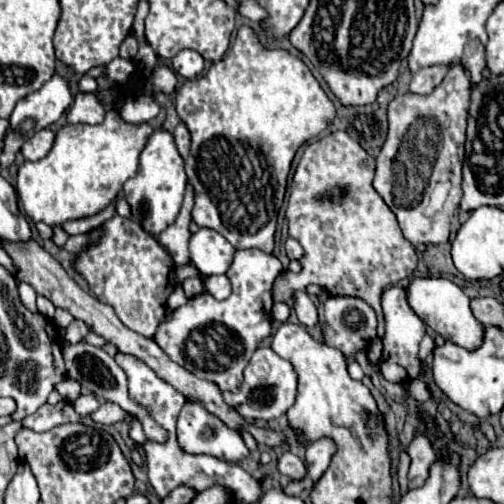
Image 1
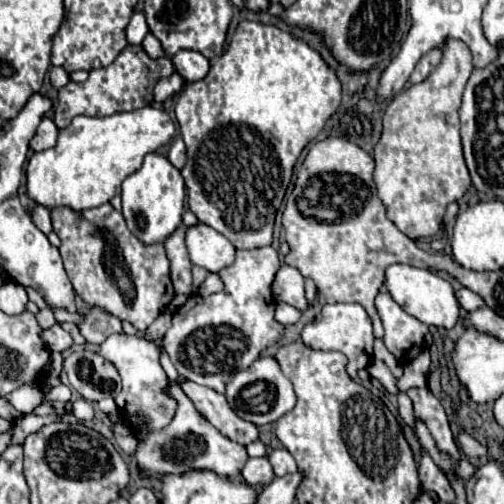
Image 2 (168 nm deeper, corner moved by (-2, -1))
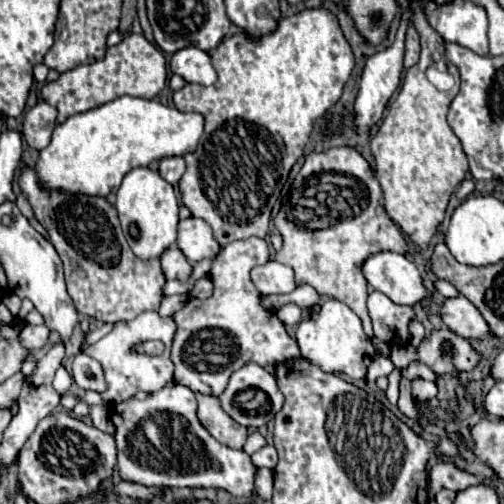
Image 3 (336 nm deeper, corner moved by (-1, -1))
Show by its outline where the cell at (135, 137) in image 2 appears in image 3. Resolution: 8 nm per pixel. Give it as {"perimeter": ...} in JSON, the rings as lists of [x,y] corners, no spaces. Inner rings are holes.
{"perimeter":[[[124,95],[96,109],[72,115],[62,125],[56,125],[50,145],[40,151],[36,169],[46,189],[62,189],[68,193],[106,197],[112,189],[120,187],[124,175],[130,169],[148,167],[152,161],[158,161],[164,157],[184,157],[186,153],[194,153],[202,137],[202,131],[204,131],[204,117],[200,113],[192,113],[192,111],[182,113],[176,107],[166,107],[152,99]]]}

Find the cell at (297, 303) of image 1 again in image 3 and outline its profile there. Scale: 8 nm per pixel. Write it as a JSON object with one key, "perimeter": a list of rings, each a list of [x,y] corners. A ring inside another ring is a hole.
{"perimeter":[[[270,259],[264,265],[258,265],[258,267],[252,269],[252,283],[260,291],[260,295],[290,293],[290,291],[296,289],[292,267],[282,265],[274,259]]]}

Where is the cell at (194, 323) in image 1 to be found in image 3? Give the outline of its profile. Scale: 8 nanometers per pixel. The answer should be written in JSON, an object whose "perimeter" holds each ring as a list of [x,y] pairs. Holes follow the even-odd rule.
{"perimeter":[[[258,237],[232,241],[220,249],[208,273],[214,283],[214,293],[202,301],[188,299],[188,303],[174,315],[178,325],[172,343],[176,383],[186,385],[194,393],[220,395],[226,389],[230,375],[250,361],[266,367],[300,357],[296,341],[286,333],[284,323],[276,313],[260,305],[260,293],[252,285],[250,269],[266,261],[270,261],[268,243]]]}

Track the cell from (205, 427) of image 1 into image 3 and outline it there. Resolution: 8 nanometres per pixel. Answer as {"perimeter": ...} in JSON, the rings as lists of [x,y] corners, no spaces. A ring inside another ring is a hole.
{"perimeter":[[[170,383],[146,399],[132,397],[128,401],[114,403],[110,409],[110,419],[116,427],[116,469],[124,481],[164,487],[214,487],[224,489],[236,497],[252,495],[256,467],[250,455],[218,443],[202,427],[196,417],[196,397],[188,387]],[[148,419],[158,425],[156,443],[152,443],[142,431],[142,421]]]}

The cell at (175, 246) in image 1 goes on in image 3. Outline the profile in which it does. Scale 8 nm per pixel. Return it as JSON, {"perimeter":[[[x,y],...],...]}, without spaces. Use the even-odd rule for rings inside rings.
{"perimeter":[[[178,247],[166,249],[160,257],[160,263],[162,263],[164,277],[180,277],[182,281],[186,281],[192,273],[192,265],[188,263],[188,259],[184,257],[184,253]]]}

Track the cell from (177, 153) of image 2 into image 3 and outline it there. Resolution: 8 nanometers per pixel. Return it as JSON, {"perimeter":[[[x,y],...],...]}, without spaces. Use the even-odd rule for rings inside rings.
{"perimeter":[[[168,157],[168,159],[162,159],[160,161],[160,167],[158,167],[158,173],[172,185],[176,187],[180,177],[184,175],[186,171],[186,163],[182,157]]]}

